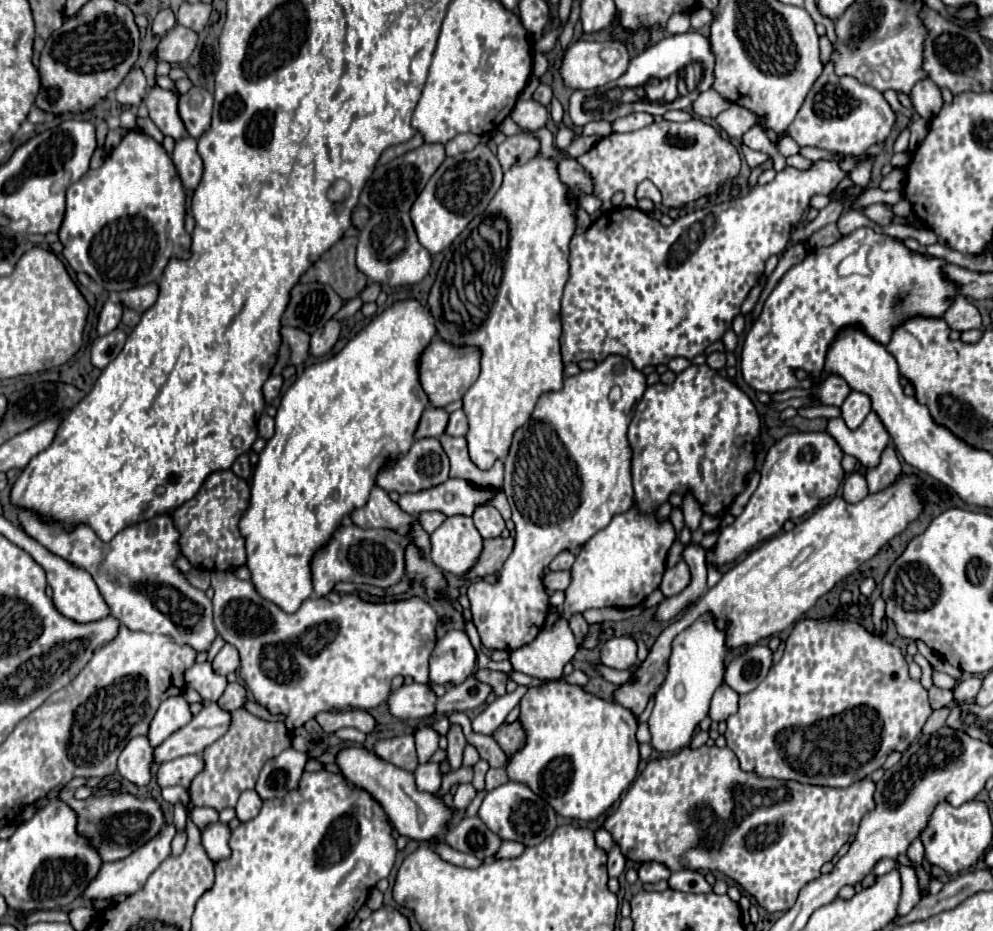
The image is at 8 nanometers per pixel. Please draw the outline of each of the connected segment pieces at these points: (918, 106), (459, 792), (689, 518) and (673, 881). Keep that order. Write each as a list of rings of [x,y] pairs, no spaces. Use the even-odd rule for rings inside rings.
[[[924,80],[924,84],[916,84],[916,88],[912,88],[912,104],[924,120],[932,120],[940,112],[944,100],[940,88],[932,80]]]
[[[460,784],[454,794],[454,810],[464,810],[474,796],[476,796],[476,790],[472,784]]]
[[[690,494],[684,496],[684,508],[682,508],[682,512],[684,512],[684,522],[686,522],[686,526],[688,526],[692,532],[698,530],[700,520],[702,520],[702,510],[700,510],[698,502],[696,502]]]
[[[680,870],[674,872],[668,878],[668,886],[672,890],[680,890],[680,892],[710,892],[712,886],[706,882],[702,872],[692,872],[692,870]]]

